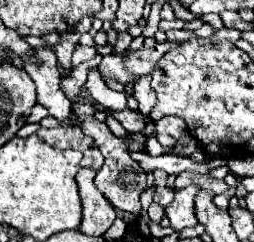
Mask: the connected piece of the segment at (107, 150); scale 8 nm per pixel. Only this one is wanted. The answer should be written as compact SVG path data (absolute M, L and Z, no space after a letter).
M77 116L75 118L75 124L83 130L83 134L91 136L97 144L97 148L101 150L101 154L105 156L105 164L103 168L97 172L95 176L95 186L99 188L99 192L109 200L109 204L117 210L123 210L123 212L131 212L133 216L141 216L141 202L139 202L139 196L141 192L145 190L145 180L147 180L147 174L141 170L141 166L129 156L129 150L127 150L127 144L117 138L109 128L107 124L95 120L93 116Z

